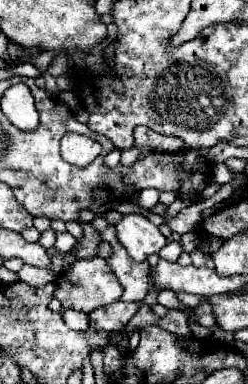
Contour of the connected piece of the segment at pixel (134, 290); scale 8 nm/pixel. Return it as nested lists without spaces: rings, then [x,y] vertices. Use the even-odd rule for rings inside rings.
[[[108,225],[101,235],[114,235],[106,237],[110,241],[114,253],[108,259],[108,265],[112,267],[112,271],[116,273],[116,277],[120,279],[120,283],[124,285],[124,295],[122,301],[126,303],[140,303],[146,293],[150,291],[150,283],[148,283],[148,273],[150,267],[148,263],[136,263],[126,251],[124,247],[120,247],[120,243],[116,238],[116,231],[114,225]]]

